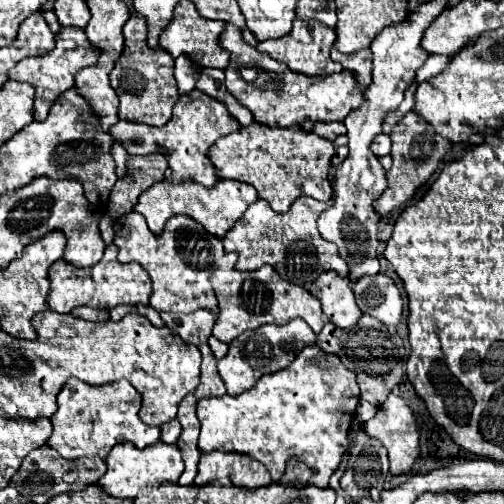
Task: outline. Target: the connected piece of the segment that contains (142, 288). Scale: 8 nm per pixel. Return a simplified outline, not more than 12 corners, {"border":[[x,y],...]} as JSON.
{"border":[[118,249],[78,269],[56,261],[46,303],[56,313],[88,305],[148,305],[152,281]]}

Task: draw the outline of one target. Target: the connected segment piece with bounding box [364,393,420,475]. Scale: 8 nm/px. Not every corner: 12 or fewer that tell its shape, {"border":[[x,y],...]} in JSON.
{"border":[[390,393],[364,431],[388,449],[390,473],[410,471],[420,429]]}

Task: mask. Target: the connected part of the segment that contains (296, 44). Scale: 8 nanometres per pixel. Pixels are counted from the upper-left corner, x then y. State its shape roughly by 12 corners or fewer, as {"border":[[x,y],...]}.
{"border":[[298,21],[256,49],[314,77],[340,73],[330,59],[334,29]]}

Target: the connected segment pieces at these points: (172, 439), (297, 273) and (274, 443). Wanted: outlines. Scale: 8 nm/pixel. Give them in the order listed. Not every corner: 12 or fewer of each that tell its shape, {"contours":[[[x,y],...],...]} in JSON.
{"contours":[[[176,419],[160,427],[164,443],[176,443],[182,427]],[[300,197],[288,213],[258,199],[222,239],[238,271],[268,263],[306,287],[348,275],[316,219],[328,203]],[[306,347],[238,397],[200,399],[202,453],[280,481],[288,459],[326,489],[360,389]]]}

